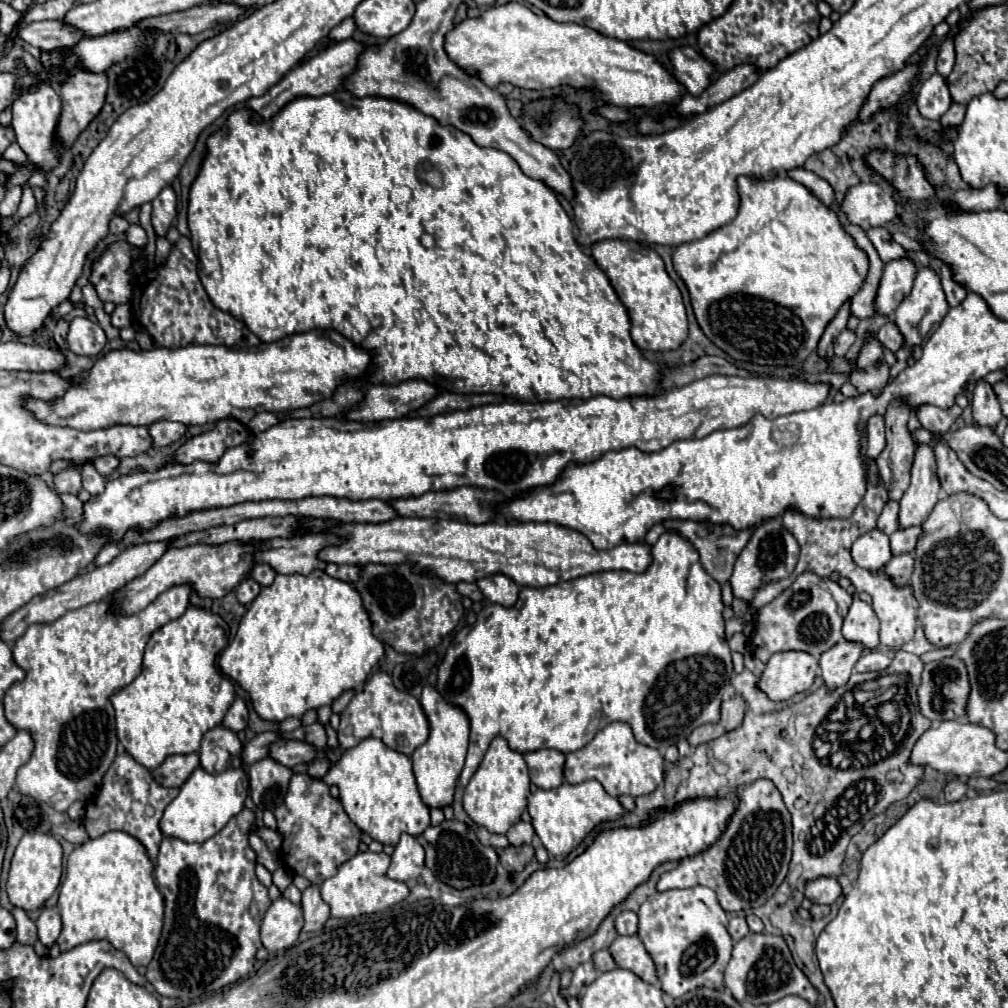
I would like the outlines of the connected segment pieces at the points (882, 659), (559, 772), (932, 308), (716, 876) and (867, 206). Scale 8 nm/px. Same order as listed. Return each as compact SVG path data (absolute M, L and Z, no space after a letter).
M866 652L860 656L860 660L856 662L856 670L858 672L880 672L886 670L890 666L890 658L882 652Z
M536 750L524 754L530 770L530 780L542 790L564 784L564 754L558 750Z
M924 268L916 274L914 278L914 286L912 286L912 292L908 294L908 298L902 300L902 304L898 306L896 314L894 314L894 322L898 324L900 332L904 334L906 338L906 346L902 346L898 352L896 352L896 364L890 368L890 378L896 378L898 372L902 372L906 368L906 360L912 356L912 346L916 344L922 344L926 334L930 332L930 328L934 324L938 324L944 314L948 312L948 302L946 302L946 296L944 296L944 290L942 290L942 284L940 284L940 278L934 270L930 268Z
M768 778L738 786L736 794L740 804L730 816L720 838L704 852L692 858L682 858L674 870L664 872L656 882L658 892L702 884L718 894L720 906L730 914L762 906L776 892L788 874L792 858L790 812L782 800L782 794Z
M862 182L860 186L852 186L852 190L848 190L840 210L846 214L848 222L868 230L894 220L898 214L898 204L890 190L874 182Z

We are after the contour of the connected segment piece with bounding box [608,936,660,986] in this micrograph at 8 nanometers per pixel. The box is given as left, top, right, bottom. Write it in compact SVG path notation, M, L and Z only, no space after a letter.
M616 936L616 940L608 950L618 968L634 972L638 978L642 978L652 986L660 984L656 978L656 966L648 956L648 952L644 950L644 944L640 942L638 936Z

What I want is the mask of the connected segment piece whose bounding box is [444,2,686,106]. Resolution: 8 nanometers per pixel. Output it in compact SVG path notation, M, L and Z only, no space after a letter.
M518 2L490 6L478 18L458 22L444 36L444 50L456 66L480 78L488 88L496 88L502 82L532 90L570 84L576 88L596 88L600 100L616 106L676 104L686 92L650 54L574 22L558 24Z

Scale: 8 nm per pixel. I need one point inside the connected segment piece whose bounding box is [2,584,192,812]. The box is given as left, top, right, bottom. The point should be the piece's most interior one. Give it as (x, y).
(73, 665)

